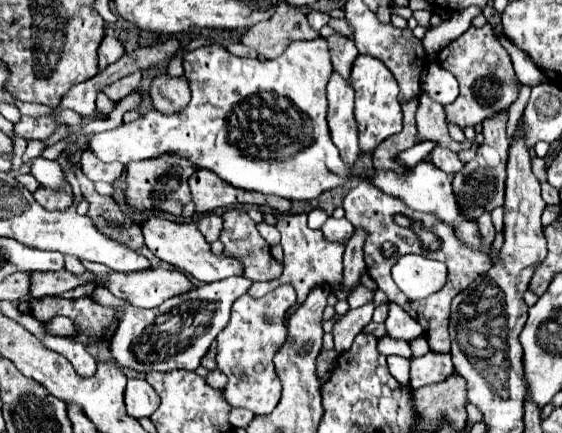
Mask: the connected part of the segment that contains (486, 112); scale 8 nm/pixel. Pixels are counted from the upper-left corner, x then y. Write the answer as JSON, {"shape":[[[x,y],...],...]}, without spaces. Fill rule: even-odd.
{"shape":[[[490,24],[482,28],[470,26],[458,40],[450,42],[450,46],[438,54],[438,62],[460,82],[460,96],[452,104],[444,106],[446,124],[456,124],[462,130],[476,126],[484,118],[496,114],[496,110],[508,108],[512,100],[518,98],[518,84],[510,56],[494,38]]]}

